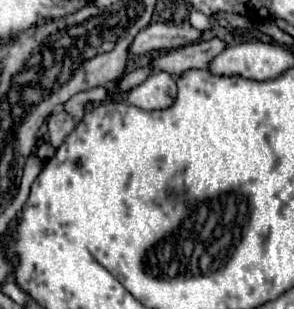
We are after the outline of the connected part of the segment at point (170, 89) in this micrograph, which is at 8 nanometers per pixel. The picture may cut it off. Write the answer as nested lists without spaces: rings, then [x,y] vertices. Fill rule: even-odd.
[[[154,71],[146,77],[144,83],[130,89],[128,103],[144,111],[160,111],[172,105],[172,101],[176,99],[176,91],[176,81],[170,73]]]

